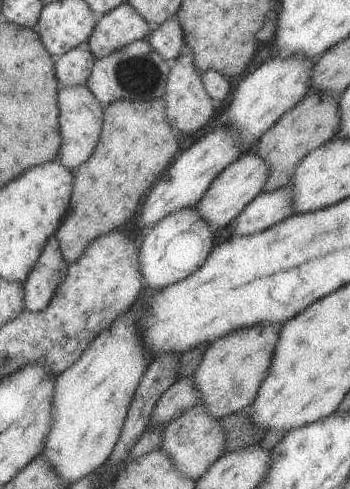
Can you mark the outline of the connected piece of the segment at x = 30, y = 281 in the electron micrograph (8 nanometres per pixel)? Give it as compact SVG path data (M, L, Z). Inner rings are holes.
M54 235L50 236L42 254L34 262L32 272L24 280L25 309L29 312L42 312L50 304L66 272L68 272L68 263L60 252L60 244Z

